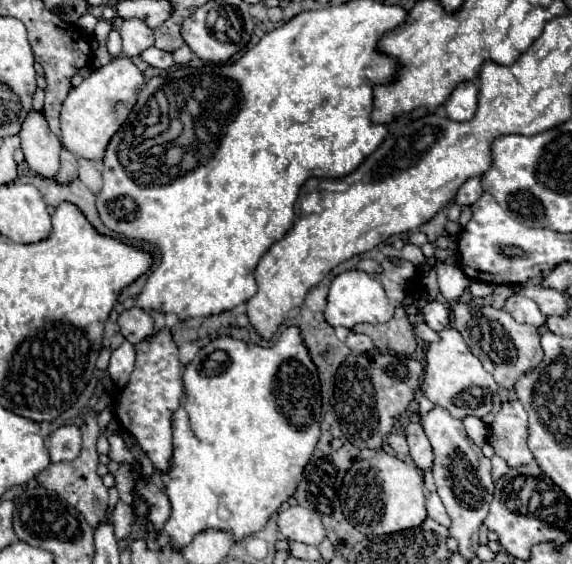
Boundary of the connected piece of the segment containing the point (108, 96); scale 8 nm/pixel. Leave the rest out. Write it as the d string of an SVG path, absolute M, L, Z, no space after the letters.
M117 57L105 67L95 69L81 85L73 87L61 107L61 145L75 157L101 161L109 139L131 113L137 93L145 83L141 69L129 57Z

